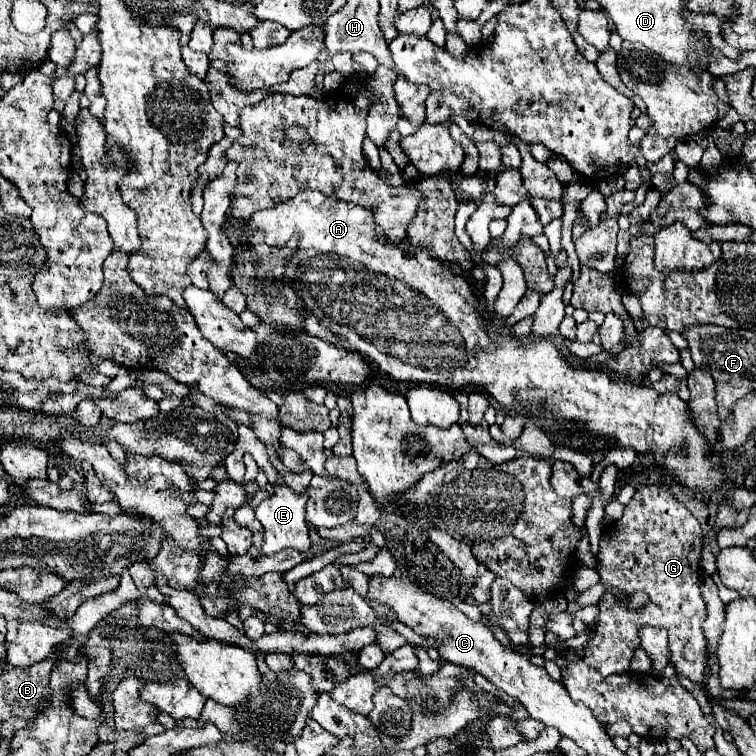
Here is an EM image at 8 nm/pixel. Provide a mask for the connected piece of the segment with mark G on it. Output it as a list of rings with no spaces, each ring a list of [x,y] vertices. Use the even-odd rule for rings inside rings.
[[[655,484],[639,486],[631,502],[625,506],[623,516],[615,526],[607,526],[601,536],[601,548],[597,552],[599,584],[609,590],[617,588],[627,594],[627,600],[617,598],[613,592],[605,592],[599,600],[599,622],[595,634],[585,646],[583,660],[599,670],[603,676],[629,672],[633,652],[639,648],[639,630],[643,626],[659,626],[669,632],[669,664],[677,674],[701,684],[707,684],[707,640],[701,624],[707,618],[705,602],[699,582],[699,560],[703,550],[701,524],[693,514],[675,500],[665,488]],[[633,592],[647,592],[649,602],[639,608],[631,608]]]

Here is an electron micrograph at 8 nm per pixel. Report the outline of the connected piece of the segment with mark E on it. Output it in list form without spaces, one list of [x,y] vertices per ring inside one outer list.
[[[279,474],[281,484],[273,490],[273,494],[261,502],[255,510],[257,520],[263,524],[265,528],[265,542],[263,542],[263,550],[265,554],[275,554],[279,548],[299,548],[299,550],[307,550],[311,548],[311,540],[309,540],[309,526],[305,520],[305,492],[297,494],[293,492],[287,482],[285,476]]]

